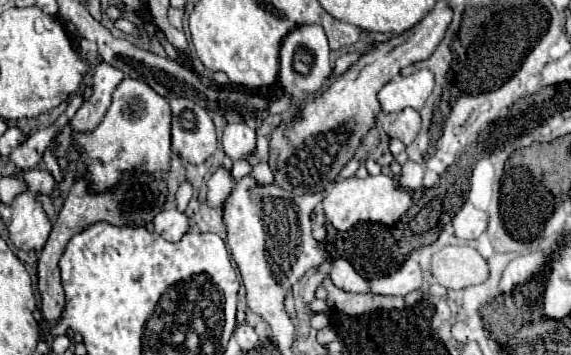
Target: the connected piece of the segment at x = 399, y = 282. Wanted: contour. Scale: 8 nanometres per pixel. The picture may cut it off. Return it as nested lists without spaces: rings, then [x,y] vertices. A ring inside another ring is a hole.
[[[407,259],[405,265],[397,273],[381,277],[381,279],[373,279],[371,281],[371,293],[401,295],[403,297],[411,291],[421,289],[421,281],[423,281],[421,267],[413,259]]]

